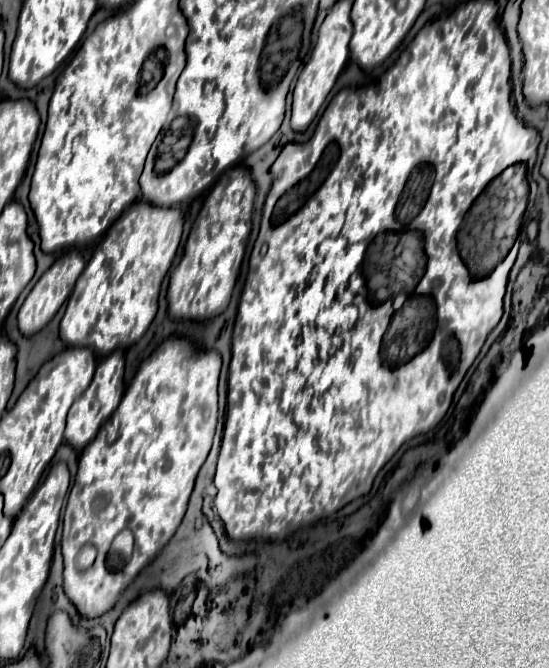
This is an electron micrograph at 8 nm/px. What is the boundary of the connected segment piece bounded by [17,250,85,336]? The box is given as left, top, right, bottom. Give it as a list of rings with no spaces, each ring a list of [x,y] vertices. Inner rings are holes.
[[[71,250],[69,254],[65,254],[65,256],[55,260],[55,264],[33,286],[33,290],[29,292],[27,300],[23,302],[23,306],[19,310],[17,320],[19,320],[19,330],[21,330],[23,336],[33,336],[33,334],[37,334],[41,328],[45,328],[51,322],[51,318],[61,308],[61,304],[69,298],[79,274],[83,272],[83,268],[85,268],[85,262],[83,262],[83,258],[81,258],[81,254],[77,250]]]

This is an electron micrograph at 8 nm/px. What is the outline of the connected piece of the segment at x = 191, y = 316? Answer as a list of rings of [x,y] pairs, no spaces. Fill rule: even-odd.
[[[245,166],[225,172],[215,186],[191,228],[183,258],[169,278],[167,302],[169,314],[175,320],[211,320],[225,312],[239,276],[245,244],[251,232],[255,186],[249,168]]]

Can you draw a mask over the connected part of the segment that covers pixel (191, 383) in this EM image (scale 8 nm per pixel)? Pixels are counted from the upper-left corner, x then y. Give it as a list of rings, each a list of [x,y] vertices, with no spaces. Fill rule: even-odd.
[[[169,338],[149,356],[149,360],[141,364],[137,376],[129,376],[129,385],[123,379],[125,391],[119,408],[113,412],[109,422],[101,426],[97,438],[81,452],[79,472],[65,508],[61,546],[65,558],[63,590],[83,618],[99,618],[105,612],[109,612],[119,600],[119,596],[125,592],[125,588],[137,578],[137,574],[163,550],[163,546],[177,532],[185,516],[187,502],[195,486],[195,478],[211,450],[218,421],[219,370],[221,370],[221,356],[215,350],[197,352],[187,340]],[[97,498],[105,500],[105,506],[99,512],[95,510]],[[125,528],[135,534],[133,556],[123,566],[121,572],[109,572],[105,568],[107,550],[113,538]],[[85,544],[93,544],[97,548],[97,558],[91,568],[77,570],[75,558]]]

